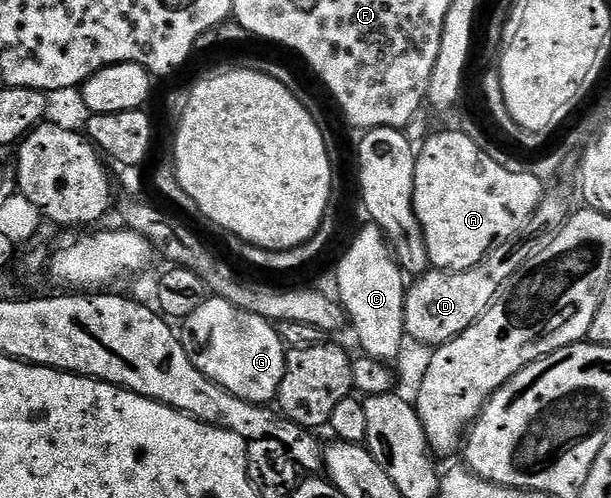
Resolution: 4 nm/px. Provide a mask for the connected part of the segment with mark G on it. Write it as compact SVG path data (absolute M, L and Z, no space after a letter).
M208 298L181 321L180 335L192 366L236 398L266 406L277 397L288 348L271 321L245 312L227 300Z

